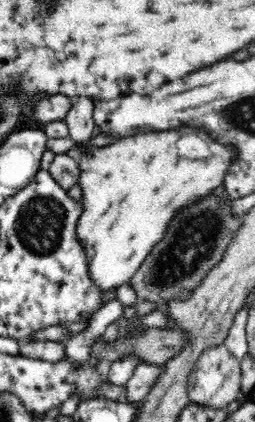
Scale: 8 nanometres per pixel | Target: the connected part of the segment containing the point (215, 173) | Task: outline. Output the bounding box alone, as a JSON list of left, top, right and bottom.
[76,126,238,292]

